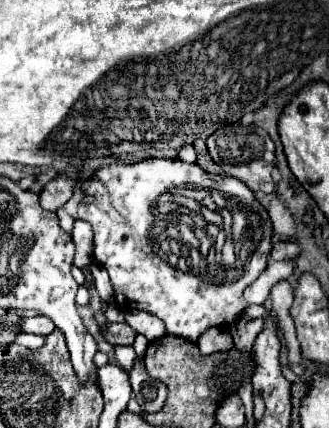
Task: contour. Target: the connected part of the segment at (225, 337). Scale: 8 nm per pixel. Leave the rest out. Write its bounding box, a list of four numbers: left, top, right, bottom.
[196,327,232,355]

